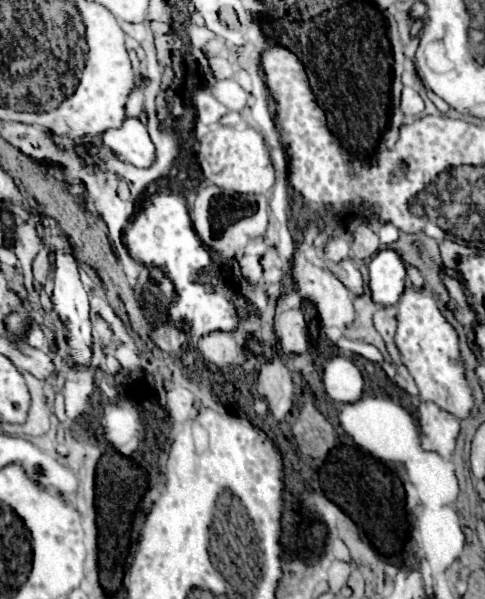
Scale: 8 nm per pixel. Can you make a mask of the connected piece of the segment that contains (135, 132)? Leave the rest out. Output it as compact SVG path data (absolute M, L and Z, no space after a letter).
M126 118L118 130L108 130L104 134L104 146L120 160L126 160L138 168L150 168L156 160L156 150L146 126L134 118Z

